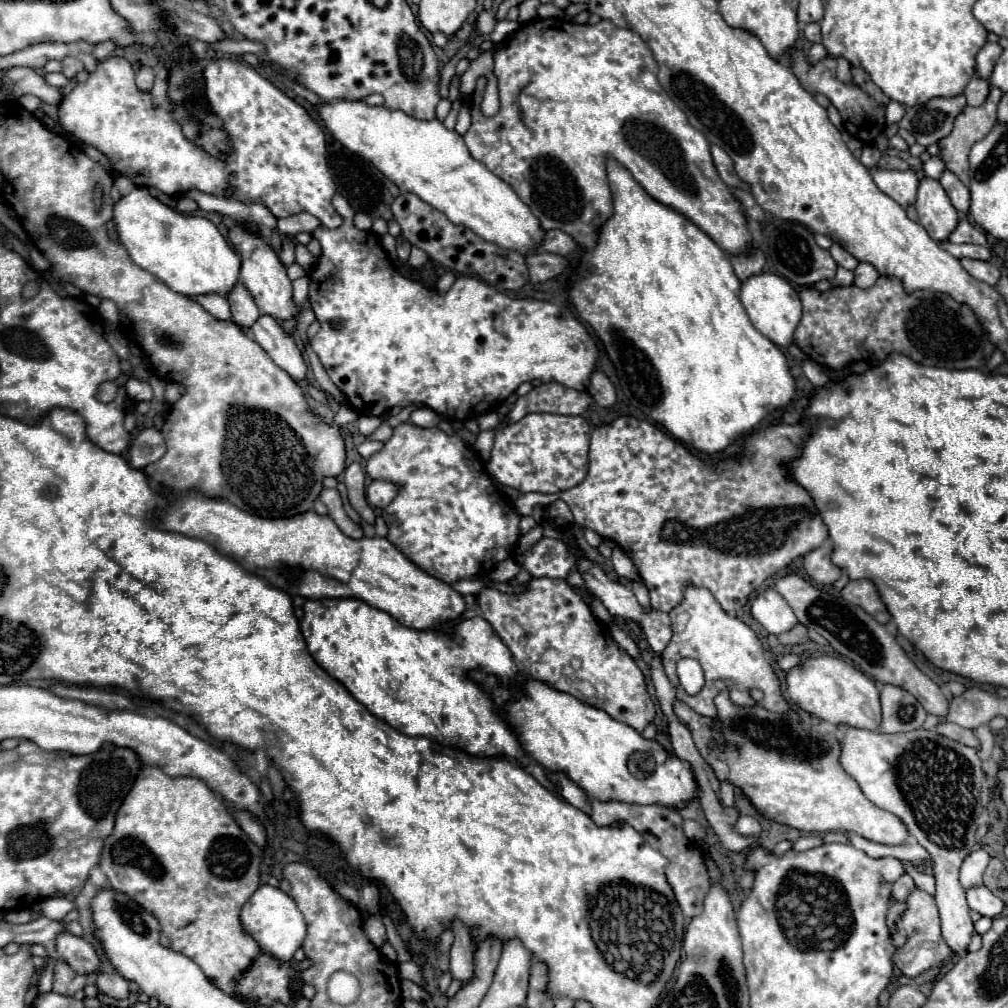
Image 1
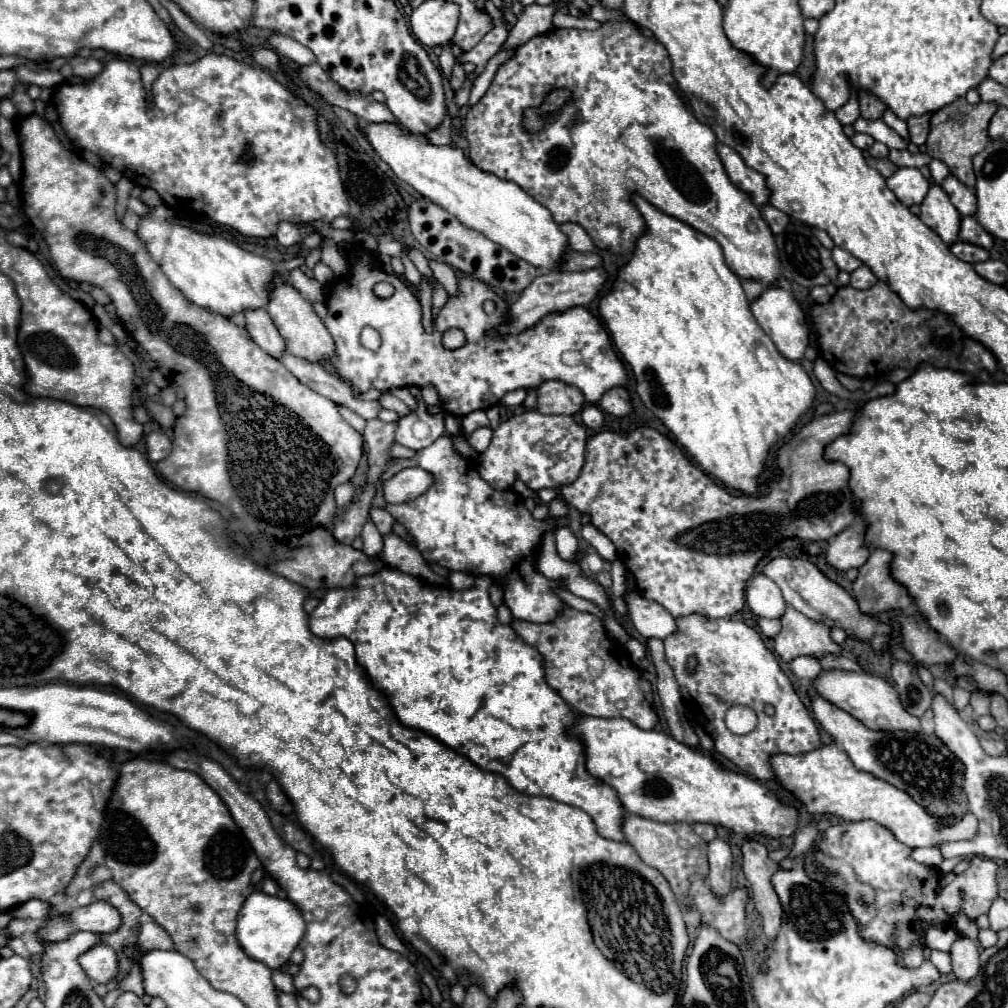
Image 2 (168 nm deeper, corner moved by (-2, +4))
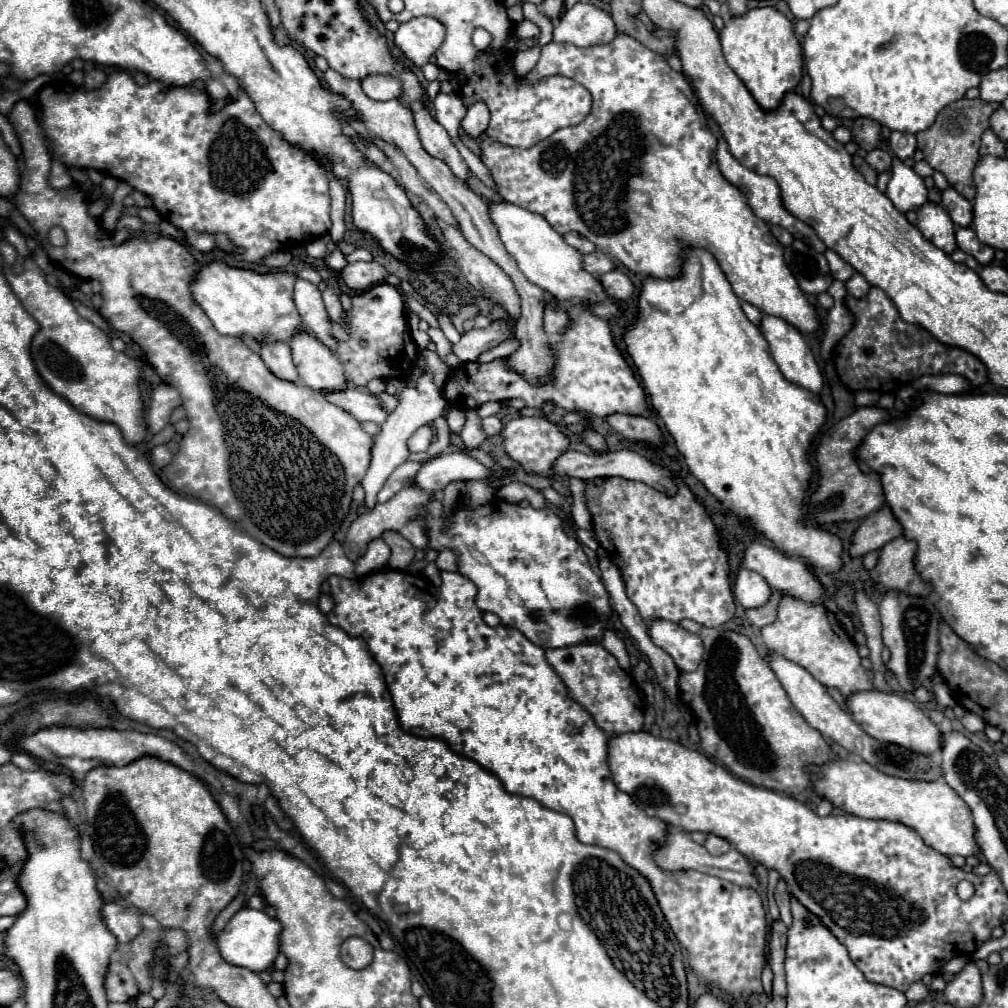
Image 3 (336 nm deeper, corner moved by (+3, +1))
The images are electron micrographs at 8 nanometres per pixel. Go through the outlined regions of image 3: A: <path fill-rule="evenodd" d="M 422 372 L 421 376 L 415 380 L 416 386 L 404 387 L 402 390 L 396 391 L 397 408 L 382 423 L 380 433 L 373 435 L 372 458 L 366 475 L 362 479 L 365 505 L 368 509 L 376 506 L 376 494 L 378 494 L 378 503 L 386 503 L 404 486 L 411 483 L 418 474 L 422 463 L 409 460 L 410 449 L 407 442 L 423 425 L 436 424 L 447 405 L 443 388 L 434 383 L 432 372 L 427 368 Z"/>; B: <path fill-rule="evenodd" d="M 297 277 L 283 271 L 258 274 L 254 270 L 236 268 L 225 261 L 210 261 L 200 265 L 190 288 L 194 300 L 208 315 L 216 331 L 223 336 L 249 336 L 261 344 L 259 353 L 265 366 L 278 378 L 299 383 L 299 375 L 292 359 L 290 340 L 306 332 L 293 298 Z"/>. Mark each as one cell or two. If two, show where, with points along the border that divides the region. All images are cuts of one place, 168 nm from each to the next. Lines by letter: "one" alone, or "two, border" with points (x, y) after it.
A: two, border (408, 460), (400, 463), (389, 474), (378, 493)
B: two, border (288, 343), (285, 341), (266, 340), (261, 344)

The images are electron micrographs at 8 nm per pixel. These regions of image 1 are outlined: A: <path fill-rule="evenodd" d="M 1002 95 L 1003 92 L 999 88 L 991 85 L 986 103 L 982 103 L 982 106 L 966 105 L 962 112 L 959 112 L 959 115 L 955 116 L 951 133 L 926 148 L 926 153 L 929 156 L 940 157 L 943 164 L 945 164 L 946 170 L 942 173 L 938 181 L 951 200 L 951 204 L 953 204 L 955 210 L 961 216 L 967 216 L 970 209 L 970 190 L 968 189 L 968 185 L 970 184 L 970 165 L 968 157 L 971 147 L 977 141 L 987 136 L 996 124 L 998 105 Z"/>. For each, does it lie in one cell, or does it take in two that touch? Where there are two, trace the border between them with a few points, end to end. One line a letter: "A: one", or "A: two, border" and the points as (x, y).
A: two, border (946, 170), (950, 170), (967, 186)

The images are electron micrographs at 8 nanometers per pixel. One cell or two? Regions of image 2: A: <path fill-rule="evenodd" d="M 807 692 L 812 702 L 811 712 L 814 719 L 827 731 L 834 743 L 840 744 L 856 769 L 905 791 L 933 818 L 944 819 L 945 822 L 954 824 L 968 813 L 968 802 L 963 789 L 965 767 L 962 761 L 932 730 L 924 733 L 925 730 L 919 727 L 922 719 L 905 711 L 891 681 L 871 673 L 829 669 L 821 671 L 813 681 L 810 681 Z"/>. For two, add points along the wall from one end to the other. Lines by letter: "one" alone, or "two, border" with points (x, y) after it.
A: two, border (808, 691), (816, 692), (822, 698), (846, 710), (870, 728), (877, 730), (921, 730)

